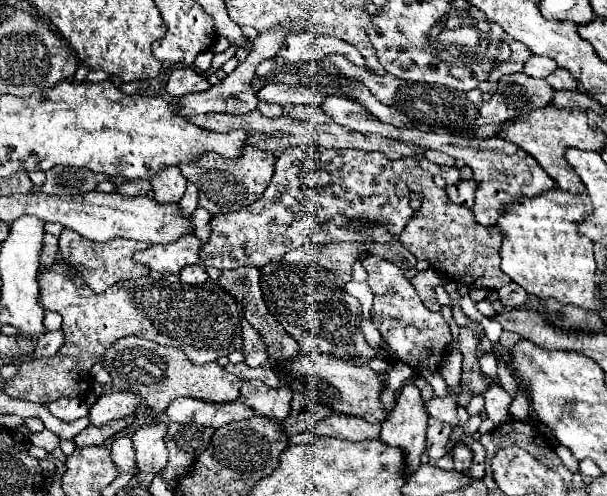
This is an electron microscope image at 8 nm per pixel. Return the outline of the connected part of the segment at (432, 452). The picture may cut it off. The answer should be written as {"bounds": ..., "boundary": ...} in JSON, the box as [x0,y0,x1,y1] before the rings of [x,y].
{"bounds":[426,419,452,459],"boundary":[[[428,419],[426,431],[426,453],[430,459],[440,459],[446,453],[446,443],[452,433],[450,425],[442,425],[438,419]]]}

